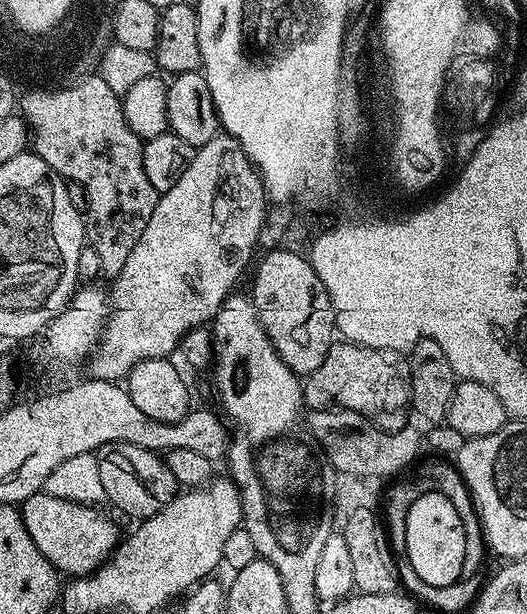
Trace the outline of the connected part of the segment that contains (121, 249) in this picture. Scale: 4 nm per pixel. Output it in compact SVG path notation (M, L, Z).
M93 73L88 78L82 79L80 82L69 87L40 90L44 91L28 91L25 95L23 92L18 99L19 114L30 128L31 150L38 157L42 157L42 161L46 161L46 165L50 165L52 172L59 176L59 178L72 185L77 183L84 190L84 199L88 202L88 211L86 207L86 239L90 244L90 251L96 254L96 259L100 262L101 269L108 274L108 277L115 277L122 269L122 265L126 265L126 257L130 257L130 253L134 253L134 245L138 245L138 241L142 237L142 229L146 229L146 221L150 221L150 213L154 213L154 205L158 198L158 193L154 189L154 185L150 185L150 181L146 178L146 169L142 165L144 143L126 125L124 120L124 104L121 96L116 95L114 89L110 89L110 85L106 85L106 81L99 73Z

